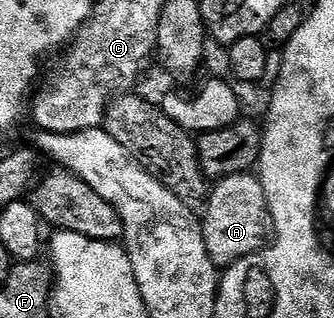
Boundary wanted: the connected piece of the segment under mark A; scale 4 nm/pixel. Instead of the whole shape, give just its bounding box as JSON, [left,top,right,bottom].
[202,172,273,267]

